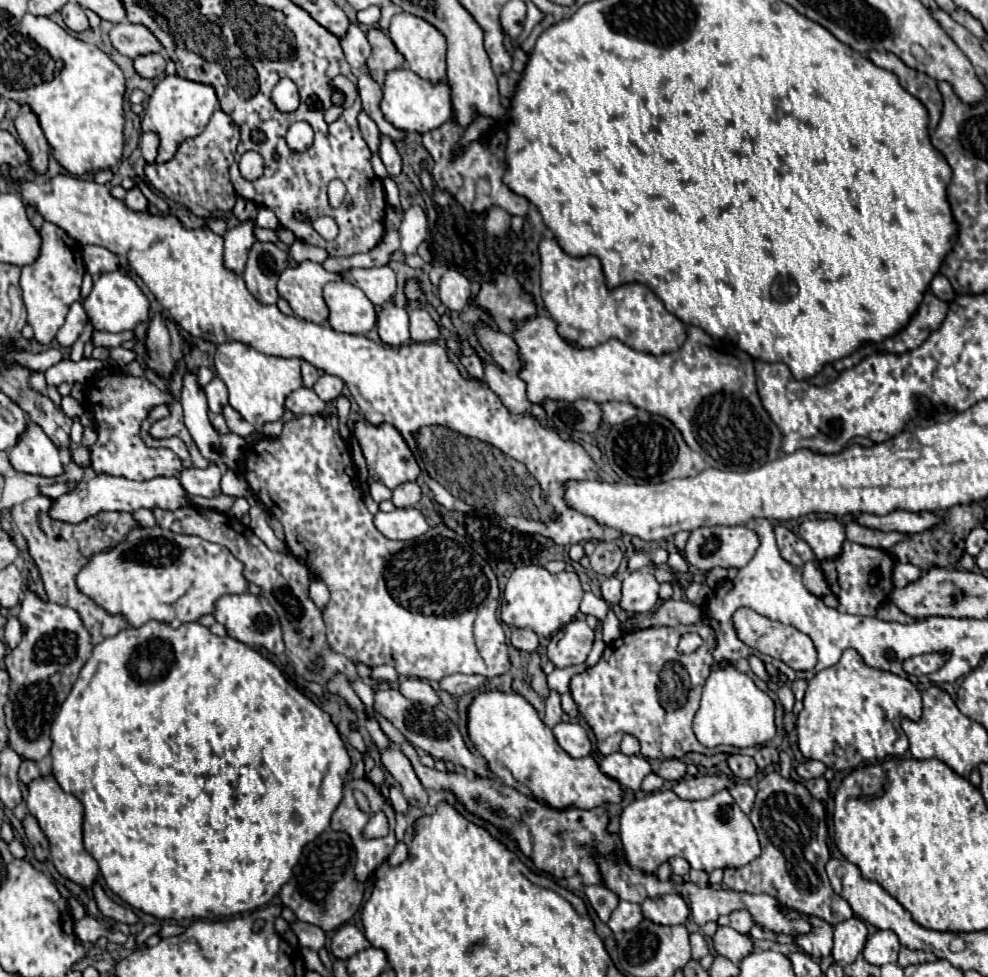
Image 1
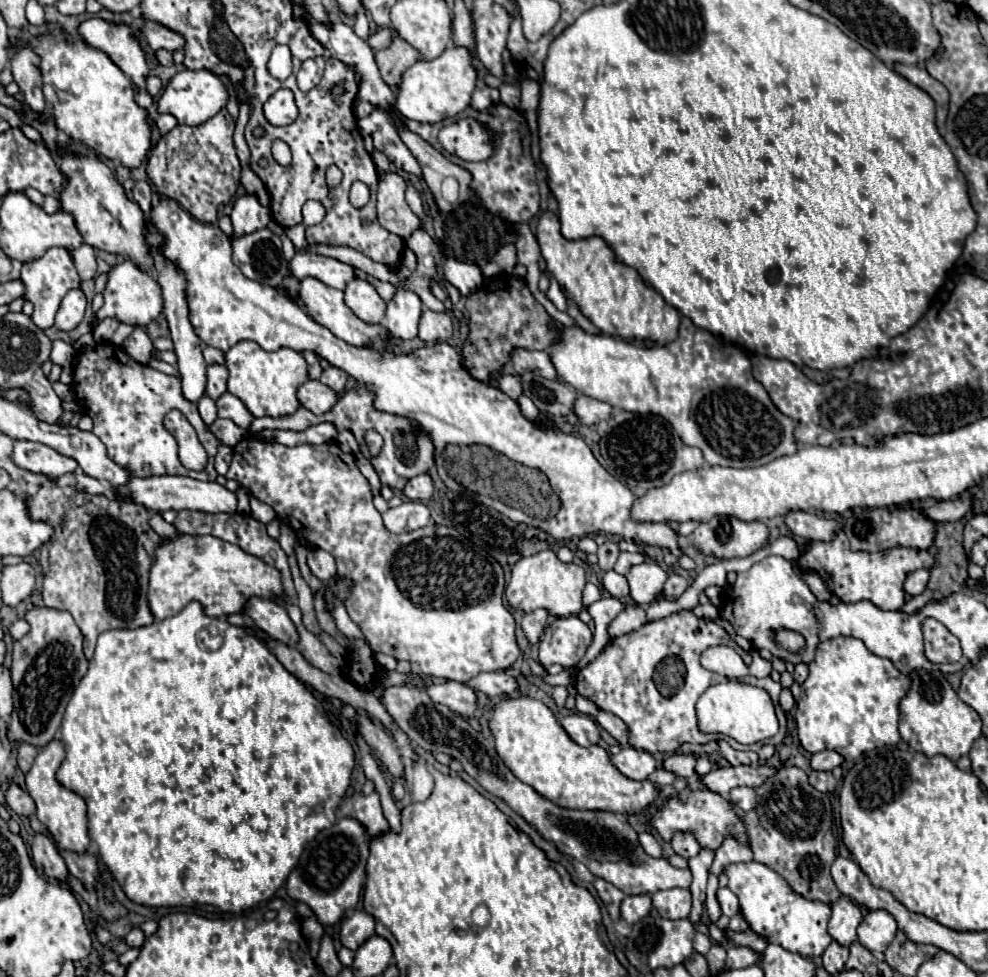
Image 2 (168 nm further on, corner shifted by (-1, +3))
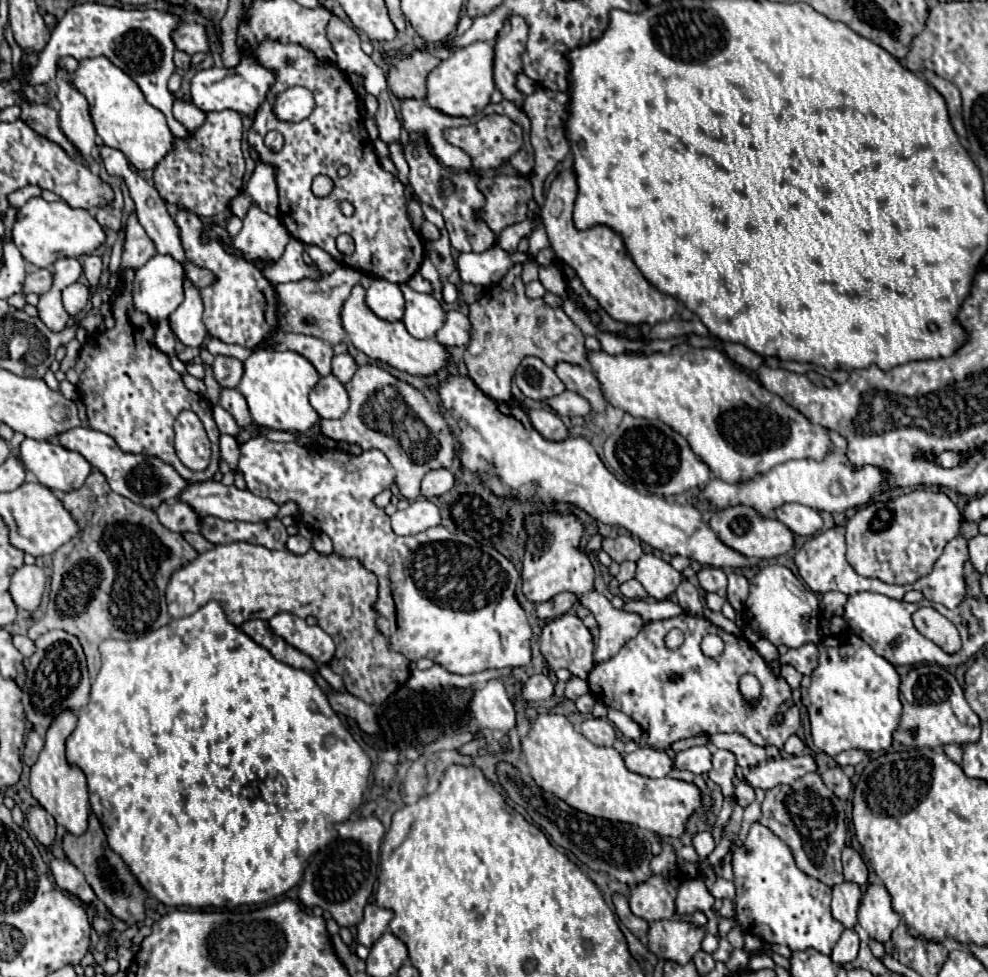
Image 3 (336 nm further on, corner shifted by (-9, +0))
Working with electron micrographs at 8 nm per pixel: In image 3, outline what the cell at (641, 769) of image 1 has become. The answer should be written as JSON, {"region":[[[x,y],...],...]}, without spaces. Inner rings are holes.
{"region":[[[641,746],[625,756],[625,766],[645,778],[665,778],[673,768],[673,762],[665,752],[651,746]]]}

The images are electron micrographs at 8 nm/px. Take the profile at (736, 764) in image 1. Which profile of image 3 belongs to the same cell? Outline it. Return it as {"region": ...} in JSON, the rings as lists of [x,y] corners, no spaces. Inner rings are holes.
{"region":[[[715,734],[715,736],[709,736],[711,742],[717,746],[717,748],[723,748],[723,750],[731,750],[737,758],[737,764],[741,768],[749,768],[749,766],[757,766],[761,760],[765,760],[765,750],[753,746],[747,738],[743,738],[741,734]]]}

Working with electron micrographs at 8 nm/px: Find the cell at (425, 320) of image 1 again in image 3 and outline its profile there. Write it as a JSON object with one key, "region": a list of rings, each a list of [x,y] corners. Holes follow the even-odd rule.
{"region":[[[447,312],[443,328],[437,330],[435,340],[443,346],[467,346],[471,324],[461,312]]]}

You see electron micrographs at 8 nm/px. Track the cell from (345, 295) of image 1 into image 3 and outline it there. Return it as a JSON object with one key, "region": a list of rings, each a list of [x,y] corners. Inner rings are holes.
{"region":[[[373,278],[371,286],[367,288],[365,302],[373,314],[377,314],[379,318],[383,318],[387,322],[397,322],[403,318],[405,300],[403,300],[399,286],[393,282]]]}

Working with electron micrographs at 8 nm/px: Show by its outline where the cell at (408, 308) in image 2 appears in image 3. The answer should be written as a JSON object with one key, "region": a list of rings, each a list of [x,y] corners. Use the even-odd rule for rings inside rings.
{"region":[[[401,284],[399,288],[405,298],[403,324],[405,324],[407,332],[419,340],[433,338],[445,320],[445,312],[443,312],[441,304],[431,294],[415,292],[407,284]]]}

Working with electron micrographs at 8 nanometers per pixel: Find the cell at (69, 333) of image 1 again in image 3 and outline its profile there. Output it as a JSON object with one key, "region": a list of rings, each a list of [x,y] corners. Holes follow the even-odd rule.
{"region":[[[75,282],[63,290],[63,306],[71,318],[77,318],[89,300],[91,300],[89,288],[79,282]]]}

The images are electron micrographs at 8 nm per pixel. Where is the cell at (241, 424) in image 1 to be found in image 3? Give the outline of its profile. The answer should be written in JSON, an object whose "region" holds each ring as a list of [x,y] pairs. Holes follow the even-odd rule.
{"region":[[[223,388],[221,390],[221,406],[235,418],[235,422],[245,428],[245,426],[251,426],[253,424],[253,418],[251,418],[251,412],[247,408],[247,400],[233,388]]]}

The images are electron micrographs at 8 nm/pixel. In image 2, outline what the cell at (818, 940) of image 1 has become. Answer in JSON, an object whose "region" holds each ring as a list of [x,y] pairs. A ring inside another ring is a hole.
{"region":[[[757,861],[729,865],[725,873],[729,877],[729,889],[739,899],[741,915],[759,937],[805,957],[817,959],[823,955],[827,943],[831,943],[831,935],[827,933],[827,915],[831,915],[831,907],[827,903],[805,899],[795,893],[777,871]]]}

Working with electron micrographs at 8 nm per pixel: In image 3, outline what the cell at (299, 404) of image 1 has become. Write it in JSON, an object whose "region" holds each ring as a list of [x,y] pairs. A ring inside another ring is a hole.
{"region":[[[325,376],[309,394],[309,402],[321,418],[343,418],[349,408],[349,398],[343,384],[333,376]]]}

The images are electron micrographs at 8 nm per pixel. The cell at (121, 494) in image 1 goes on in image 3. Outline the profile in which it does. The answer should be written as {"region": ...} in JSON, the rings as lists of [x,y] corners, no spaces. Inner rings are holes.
{"region":[[[201,482],[201,484],[189,484],[181,496],[181,502],[187,502],[199,516],[215,516],[221,520],[245,520],[245,522],[261,522],[275,518],[279,506],[273,504],[267,498],[259,498],[251,494],[249,490],[239,490],[237,486],[225,486],[221,482]]]}

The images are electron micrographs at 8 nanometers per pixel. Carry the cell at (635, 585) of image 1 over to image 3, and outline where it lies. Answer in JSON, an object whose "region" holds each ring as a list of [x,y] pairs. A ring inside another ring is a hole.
{"region":[[[643,554],[637,560],[635,578],[643,584],[647,594],[655,600],[667,600],[681,582],[681,574],[673,570],[665,560],[653,554]]]}

